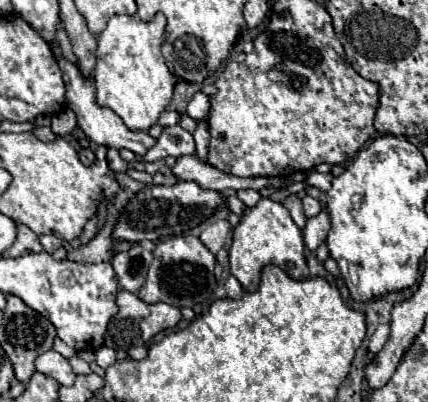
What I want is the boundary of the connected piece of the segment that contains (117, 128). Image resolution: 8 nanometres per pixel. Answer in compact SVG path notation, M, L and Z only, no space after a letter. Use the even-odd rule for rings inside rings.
M60 56L58 58L58 68L62 70L62 80L64 80L64 86L66 86L66 102L76 112L78 126L84 130L84 134L90 140L94 140L96 144L106 144L106 146L118 148L118 150L128 148L138 156L144 156L156 144L156 140L148 132L134 132L134 130L126 128L126 124L122 124L122 120L114 112L110 112L110 108L98 106L98 102L94 98L94 84L86 76L82 76L82 72L76 64L72 64L70 60Z

